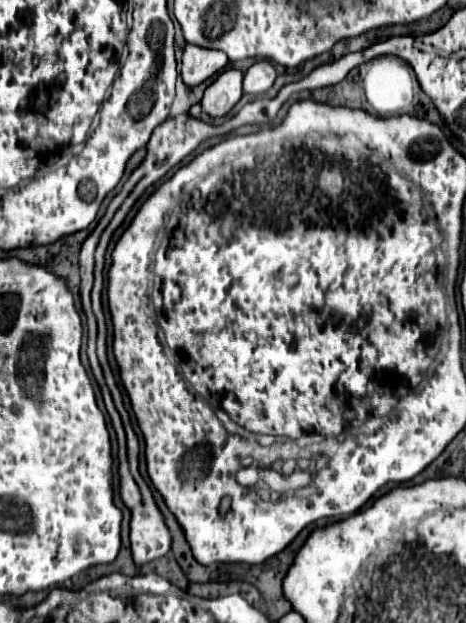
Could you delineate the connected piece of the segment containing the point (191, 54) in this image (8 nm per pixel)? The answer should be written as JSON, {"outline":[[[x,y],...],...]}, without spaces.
{"outline":[[[186,45],[182,55],[182,77],[188,87],[200,85],[204,79],[222,71],[228,63],[226,53],[218,49],[200,49],[198,45]]]}

